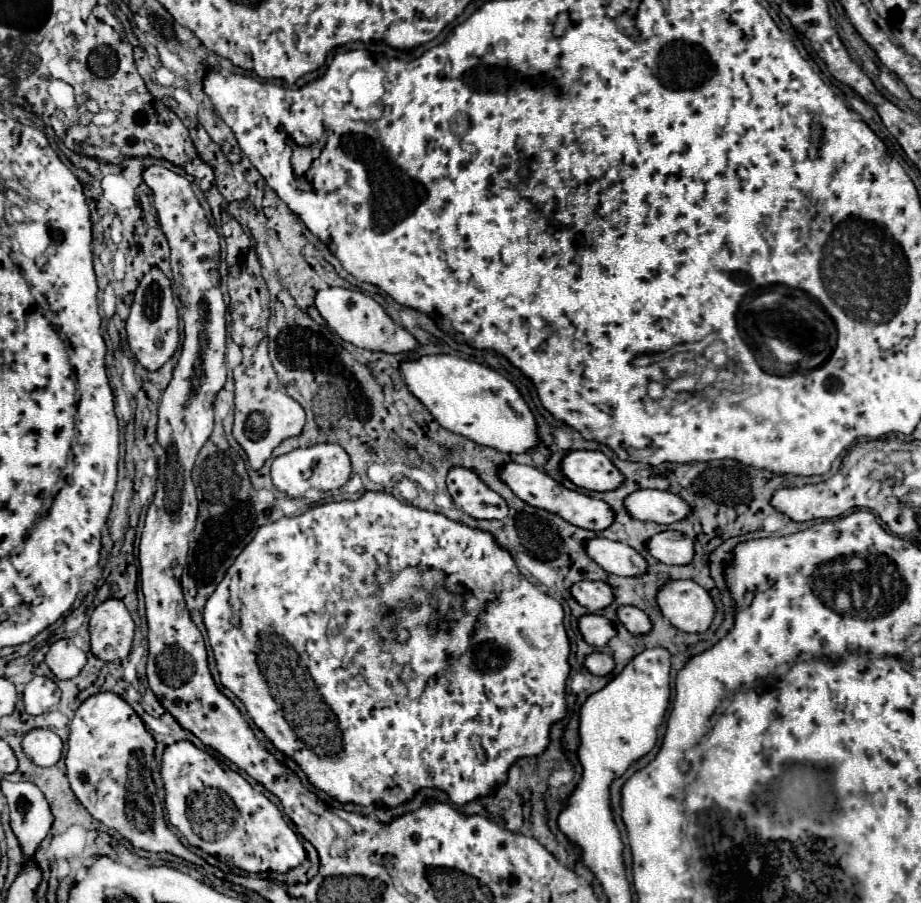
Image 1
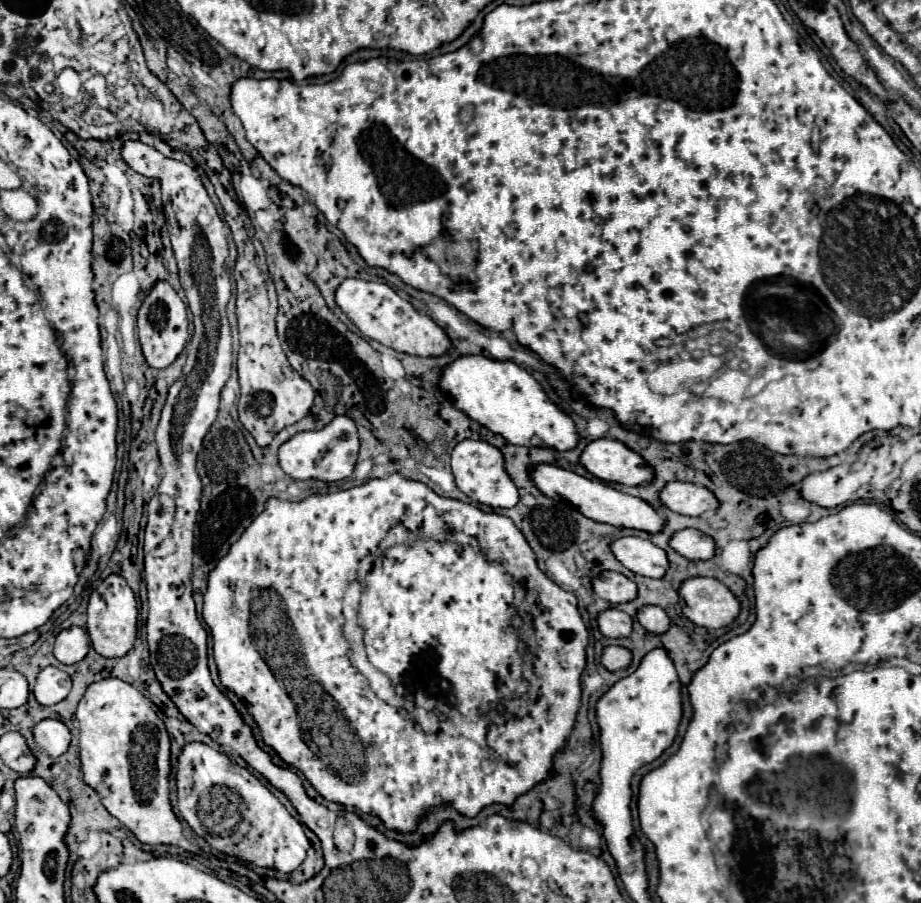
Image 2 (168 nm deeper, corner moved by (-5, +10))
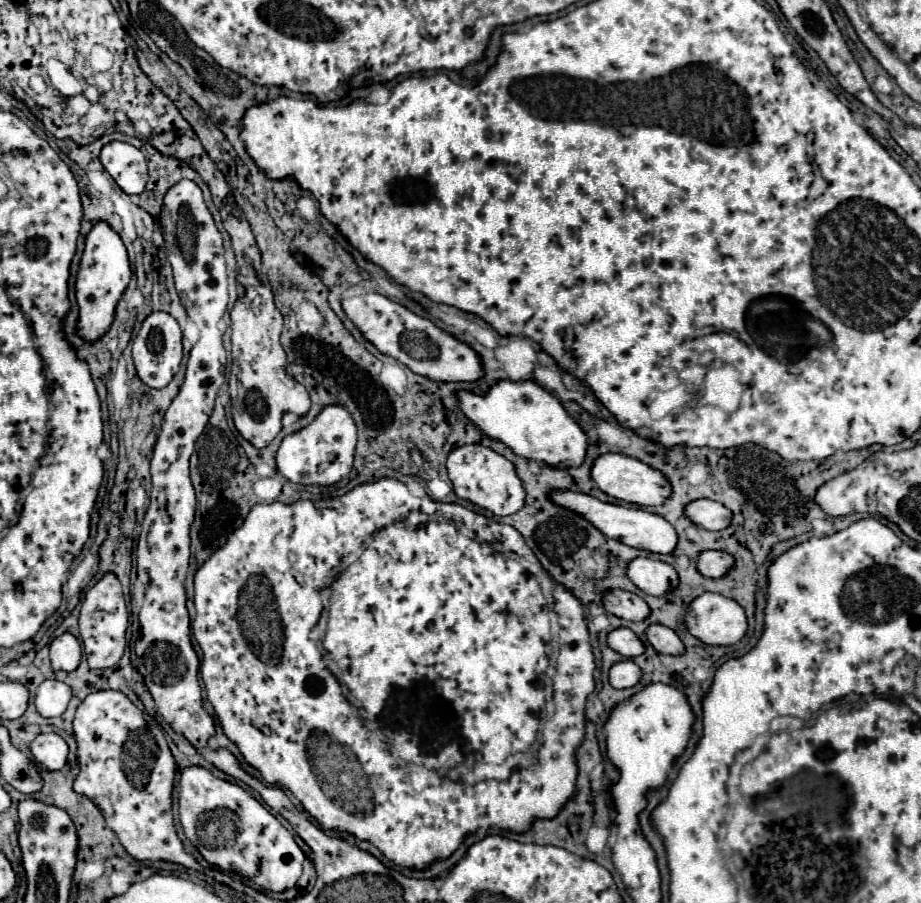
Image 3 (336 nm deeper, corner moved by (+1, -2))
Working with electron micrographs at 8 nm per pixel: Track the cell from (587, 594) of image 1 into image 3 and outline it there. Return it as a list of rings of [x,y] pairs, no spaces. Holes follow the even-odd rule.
[[[626,590],[606,592],[602,598],[602,604],[608,614],[614,614],[624,620],[644,620],[650,614],[648,604],[640,596]]]

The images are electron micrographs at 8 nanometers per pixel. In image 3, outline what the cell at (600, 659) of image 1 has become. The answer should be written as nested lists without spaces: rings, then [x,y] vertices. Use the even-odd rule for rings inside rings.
[[[632,660],[616,662],[608,672],[612,688],[630,688],[640,680],[640,676],[640,668]]]

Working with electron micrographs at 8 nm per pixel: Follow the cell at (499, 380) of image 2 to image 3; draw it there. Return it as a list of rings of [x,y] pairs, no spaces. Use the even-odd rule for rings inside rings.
[[[500,380],[490,386],[484,396],[472,390],[460,390],[456,392],[456,396],[460,400],[460,410],[464,412],[464,416],[488,438],[494,438],[512,448],[514,454],[558,468],[576,468],[584,462],[588,448],[586,434],[570,418],[562,404],[536,382]]]

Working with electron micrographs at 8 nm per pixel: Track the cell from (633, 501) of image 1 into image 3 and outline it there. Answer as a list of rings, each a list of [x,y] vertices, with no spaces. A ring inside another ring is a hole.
[[[708,498],[692,500],[692,504],[684,508],[684,514],[688,516],[688,520],[692,520],[696,526],[702,526],[704,530],[724,530],[732,520],[728,508]]]

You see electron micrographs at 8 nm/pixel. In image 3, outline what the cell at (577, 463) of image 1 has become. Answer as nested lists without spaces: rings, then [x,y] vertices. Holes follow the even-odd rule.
[[[602,454],[602,456],[598,456],[592,464],[590,476],[602,492],[610,494],[612,498],[618,498],[618,500],[624,500],[630,504],[638,504],[638,506],[658,506],[672,492],[668,480],[658,470],[654,470],[654,468],[650,468],[650,466],[642,464],[640,460],[634,460],[626,454]]]

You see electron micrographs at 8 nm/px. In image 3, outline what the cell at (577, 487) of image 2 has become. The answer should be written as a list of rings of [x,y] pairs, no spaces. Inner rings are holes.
[[[552,490],[548,494],[548,498],[556,506],[568,508],[570,512],[576,512],[576,514],[584,516],[584,520],[588,520],[604,536],[620,540],[622,544],[628,544],[628,546],[634,546],[634,548],[640,548],[640,550],[648,550],[648,552],[658,552],[658,554],[670,554],[676,548],[676,542],[678,542],[676,530],[672,528],[672,524],[668,524],[658,514],[650,514],[642,508],[628,508],[628,506],[602,502],[594,496],[588,496],[584,492],[574,492],[574,490]]]

